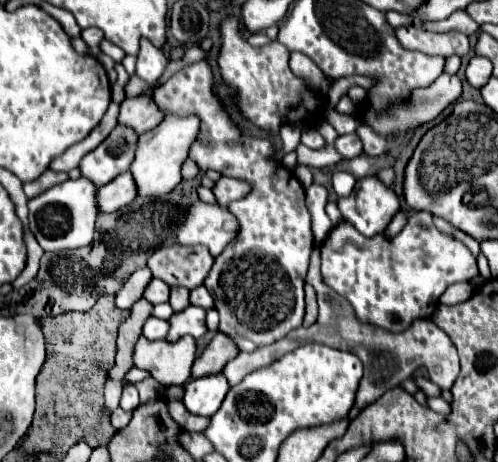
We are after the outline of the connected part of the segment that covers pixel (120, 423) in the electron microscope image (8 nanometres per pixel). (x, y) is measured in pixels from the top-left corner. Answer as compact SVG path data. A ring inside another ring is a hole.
M119 407L111 414L110 421L115 430L118 431L124 428L131 418L132 412L125 412Z

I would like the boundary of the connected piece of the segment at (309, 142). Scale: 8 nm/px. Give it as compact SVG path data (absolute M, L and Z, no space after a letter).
M312 128L312 130L304 130L302 132L302 144L304 146L308 146L308 148L312 148L312 150L322 150L324 146L326 146L326 142L324 142L324 138Z

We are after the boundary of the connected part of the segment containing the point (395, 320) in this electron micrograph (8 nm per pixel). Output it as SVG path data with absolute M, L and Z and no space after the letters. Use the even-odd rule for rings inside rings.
M412 212L408 216L406 226L398 236L392 240L386 240L382 234L374 238L366 238L356 232L354 226L348 222L338 224L330 236L320 246L322 250L322 278L324 282L334 288L342 296L350 296L350 304L356 310L357 318L364 323L380 326L392 332L404 332L416 318L430 318L432 312L438 306L440 296L444 290L454 282L470 282L478 276L478 266L474 256L468 252L468 248L454 240L444 236L432 222L432 214L428 212Z

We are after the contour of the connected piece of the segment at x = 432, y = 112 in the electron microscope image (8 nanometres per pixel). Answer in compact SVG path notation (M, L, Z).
M442 74L436 82L428 88L420 88L412 92L412 100L404 106L396 106L386 114L374 116L372 112L366 114L368 124L380 132L404 132L408 128L418 128L422 122L434 120L448 104L460 98L460 78L452 74Z

